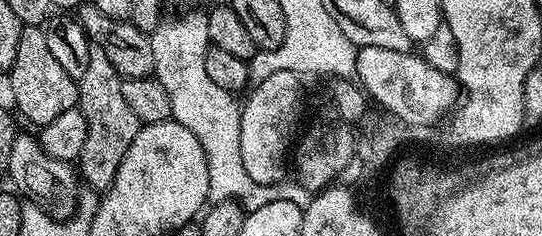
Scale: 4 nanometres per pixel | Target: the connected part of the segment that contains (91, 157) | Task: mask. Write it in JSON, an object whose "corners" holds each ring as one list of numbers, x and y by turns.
{"corners":[[92,43,89,47,87,70,78,79,78,108,86,123,85,143,78,160,78,171,83,182,88,182,90,186,98,189,97,191,110,187,132,139,142,126,124,100,123,80,109,62,108,55,100,46]]}

